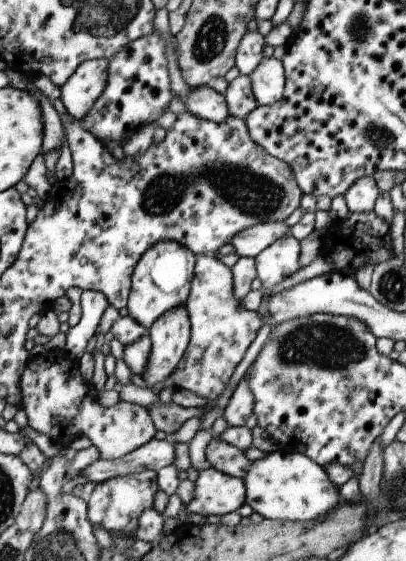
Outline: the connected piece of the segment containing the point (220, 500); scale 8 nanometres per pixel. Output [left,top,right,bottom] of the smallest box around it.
[178,467,244,527]

